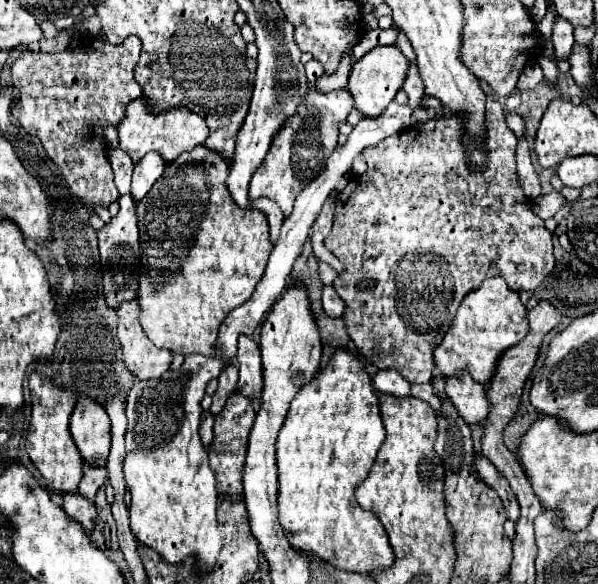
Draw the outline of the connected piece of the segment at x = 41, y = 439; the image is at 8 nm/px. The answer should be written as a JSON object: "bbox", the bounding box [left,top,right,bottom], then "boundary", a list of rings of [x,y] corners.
{"bbox":[27,373,83,493],"boundary":[[[41,373],[29,375],[29,389],[31,389],[31,427],[27,435],[27,455],[31,457],[33,465],[47,481],[47,489],[53,493],[77,493],[81,475],[83,475],[83,459],[71,439],[69,433],[69,417],[75,407],[75,393],[55,389],[53,381],[43,377]]]}

